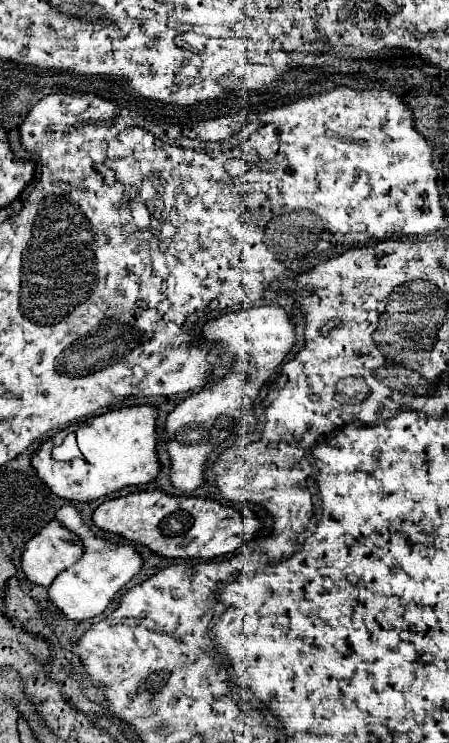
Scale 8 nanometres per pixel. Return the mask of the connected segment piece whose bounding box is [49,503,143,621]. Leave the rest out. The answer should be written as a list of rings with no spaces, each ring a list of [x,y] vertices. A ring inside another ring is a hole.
[[[73,503],[63,505],[55,517],[59,517],[61,523],[67,525],[67,529],[73,529],[79,535],[79,539],[85,547],[85,553],[81,555],[81,559],[75,565],[71,565],[69,569],[65,569],[63,573],[57,575],[57,579],[49,587],[49,599],[63,611],[63,615],[67,619],[83,621],[83,619],[101,615],[109,607],[109,603],[115,599],[117,591],[121,591],[123,585],[141,571],[143,557],[137,553],[137,549],[133,545],[121,545],[121,543],[113,543],[109,539],[97,537],[83,523],[81,511]]]

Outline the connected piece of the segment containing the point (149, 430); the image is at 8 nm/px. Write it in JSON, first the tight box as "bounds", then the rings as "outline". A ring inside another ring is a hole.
{"bounds":[33,405,161,501],"outline":[[[135,405],[107,411],[99,417],[85,419],[83,423],[71,427],[77,437],[77,445],[83,453],[81,459],[73,459],[69,467],[65,461],[51,457],[55,445],[61,445],[67,429],[49,439],[35,455],[33,467],[37,475],[55,491],[55,495],[67,501],[93,501],[103,495],[115,493],[127,485],[143,485],[153,481],[161,471],[161,461],[157,455],[157,415],[153,405]]]}

